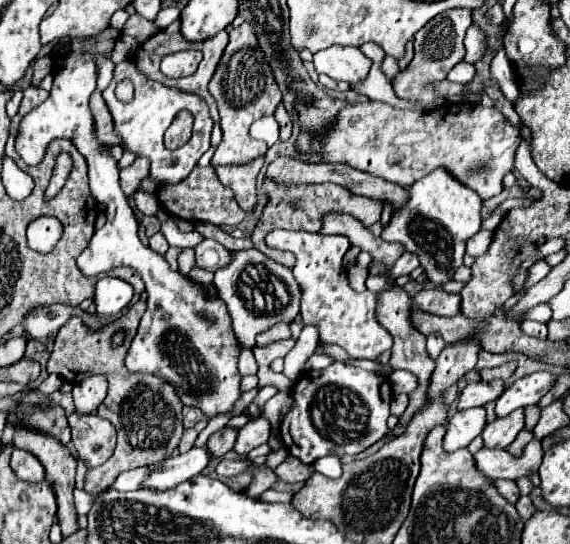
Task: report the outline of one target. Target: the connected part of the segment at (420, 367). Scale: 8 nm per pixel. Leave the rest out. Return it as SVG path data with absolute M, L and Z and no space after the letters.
M389 281L389 289L379 293L379 305L377 305L377 321L391 333L393 337L393 349L391 349L391 367L393 369L405 369L409 373L413 373L417 377L417 389L409 393L409 405L405 409L405 413L399 417L399 425L391 431L391 437L397 437L401 435L411 417L425 405L425 399L427 399L427 387L429 387L429 379L431 379L431 373L435 369L435 361L429 357L427 349L425 349L425 335L417 333L417 329L413 329L411 321L409 321L409 309L411 309L411 297L401 289L397 287L393 281Z

